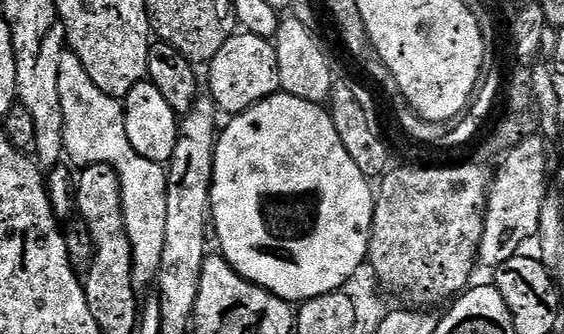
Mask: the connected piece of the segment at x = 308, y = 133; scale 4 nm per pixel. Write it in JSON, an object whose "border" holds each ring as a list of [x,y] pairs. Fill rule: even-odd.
{"border":[[[280,91],[259,101],[245,112],[234,114],[228,121],[231,122],[228,123],[227,130],[223,129],[215,142],[215,170],[212,173],[211,185],[209,217],[213,222],[214,240],[215,237],[219,240],[218,252],[242,277],[249,279],[255,285],[260,285],[263,289],[268,289],[282,301],[302,303],[326,293],[342,290],[346,286],[343,284],[362,265],[364,268],[367,261],[377,193],[372,182],[361,171],[361,167],[357,167],[357,163],[349,159],[349,151],[345,151],[345,143],[341,143],[337,135],[337,127],[333,123],[330,112],[323,105],[314,105],[305,99],[297,99],[293,95]]]}

